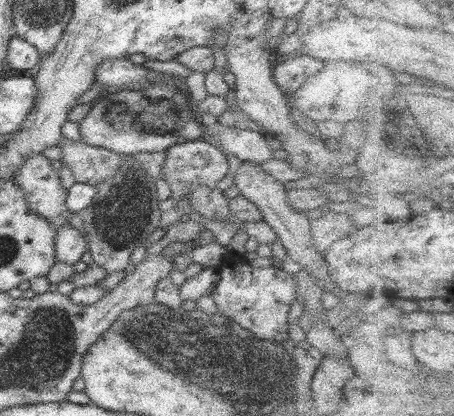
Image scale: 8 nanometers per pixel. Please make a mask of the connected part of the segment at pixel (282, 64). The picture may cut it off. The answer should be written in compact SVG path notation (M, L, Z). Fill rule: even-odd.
M301 55L289 60L276 60L272 70L275 84L285 93L295 92L305 82L307 77L317 74L319 64L309 56Z

